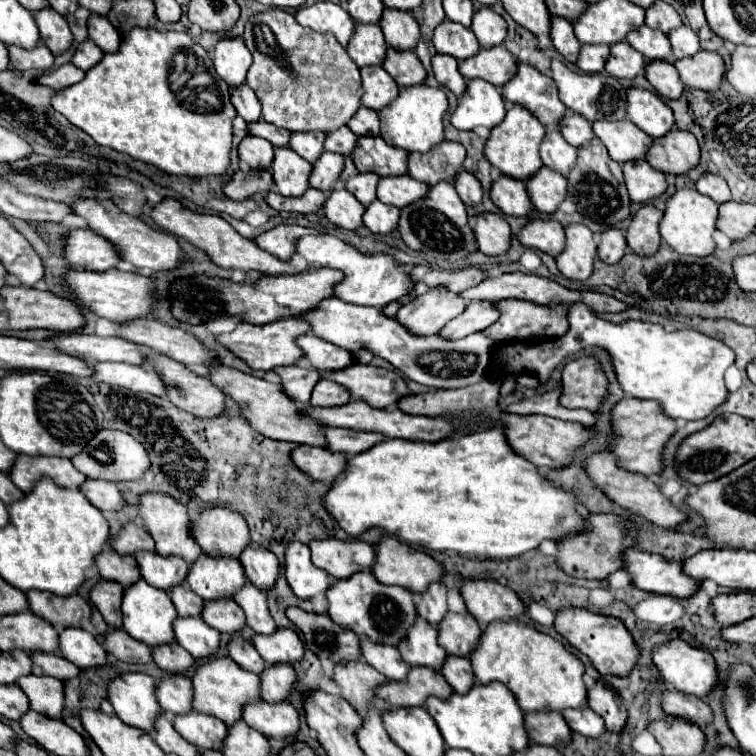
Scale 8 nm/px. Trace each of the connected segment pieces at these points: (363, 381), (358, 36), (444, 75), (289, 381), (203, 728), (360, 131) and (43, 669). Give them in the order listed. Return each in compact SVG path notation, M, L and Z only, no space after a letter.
M352 364L346 370L338 372L322 372L322 378L336 380L338 384L346 386L352 398L364 398L374 408L388 408L398 404L402 398L410 396L406 378L394 370Z
M356 24L352 42L348 42L350 58L362 66L380 66L386 56L386 40L378 24Z
M436 54L432 58L432 70L436 80L446 86L448 90L452 90L458 98L464 94L466 90L466 80L462 78L462 74L458 72L458 60L446 54Z
M278 366L274 368L274 372L282 378L282 386L284 392L302 404L310 402L312 390L316 386L316 382L320 380L320 372L312 370L312 368L300 368L300 366Z
M190 710L188 714L176 714L172 720L176 732L194 744L198 750L212 748L220 750L222 742L226 738L226 726L218 718L212 718L212 714L200 714L196 710Z
M360 106L360 110L348 120L348 128L356 136L378 136L380 134L380 122L378 114L374 110L368 110L366 106Z
M36 650L36 654L30 656L32 656L32 674L36 676L52 676L58 680L68 680L80 672L72 662L68 662L58 654L44 654Z

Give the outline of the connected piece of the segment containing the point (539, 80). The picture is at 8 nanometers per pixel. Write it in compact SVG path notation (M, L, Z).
M518 62L516 76L504 84L502 96L508 104L522 104L532 110L544 126L558 126L566 114L566 106L558 98L556 82L526 62Z

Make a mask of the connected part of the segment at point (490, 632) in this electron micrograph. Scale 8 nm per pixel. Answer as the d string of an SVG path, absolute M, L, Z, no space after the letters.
M492 622L482 636L480 642L476 644L474 652L470 652L470 662L472 662L472 672L480 684L488 682L502 682L514 696L518 706L524 712L548 712L548 710L564 710L564 708L582 708L586 702L586 686L582 682L584 676L584 664L564 648L562 642L554 640L548 634L538 632L532 626L524 626L520 622Z

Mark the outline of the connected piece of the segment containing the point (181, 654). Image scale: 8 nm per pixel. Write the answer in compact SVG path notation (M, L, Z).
M170 642L170 646L154 646L152 660L166 672L186 672L194 666L194 658L184 650L178 642Z

